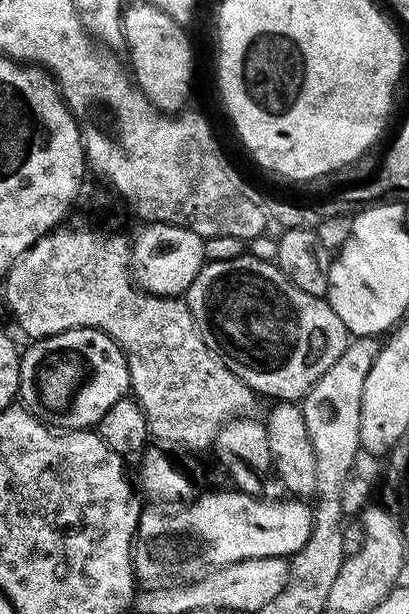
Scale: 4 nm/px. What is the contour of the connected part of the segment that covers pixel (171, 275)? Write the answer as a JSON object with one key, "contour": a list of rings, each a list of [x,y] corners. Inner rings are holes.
{"contour":[[[167,222],[146,224],[141,228],[138,239],[132,242],[132,273],[138,285],[147,294],[159,294],[162,298],[185,295],[204,265],[204,239],[186,226],[173,226]]]}

